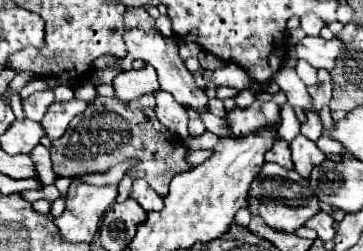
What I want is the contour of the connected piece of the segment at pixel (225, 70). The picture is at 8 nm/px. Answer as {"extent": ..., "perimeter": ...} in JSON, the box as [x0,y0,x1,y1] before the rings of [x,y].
{"extent":[195,63,251,91],"perimeter":[[[229,63],[217,71],[201,71],[199,75],[195,75],[195,81],[197,85],[201,85],[201,89],[207,87],[207,81],[215,81],[217,85],[227,85],[237,91],[243,91],[251,83],[251,77],[239,65]]]}

